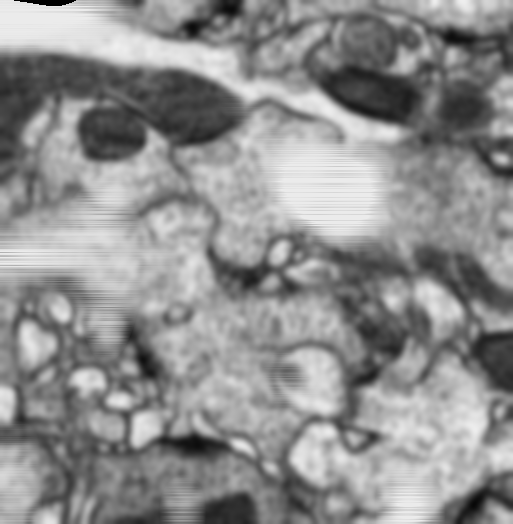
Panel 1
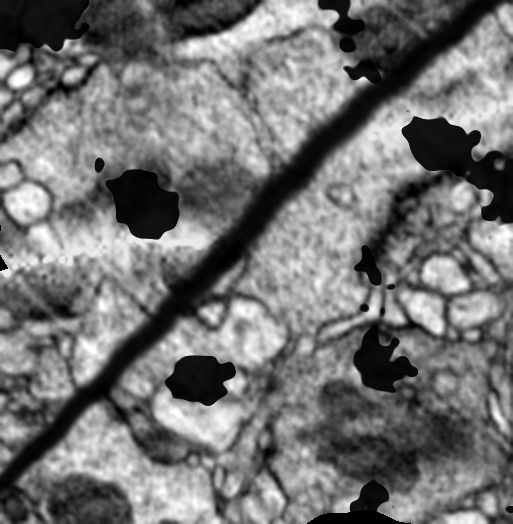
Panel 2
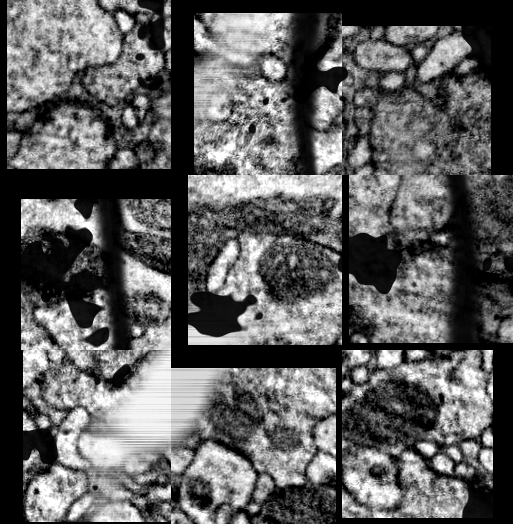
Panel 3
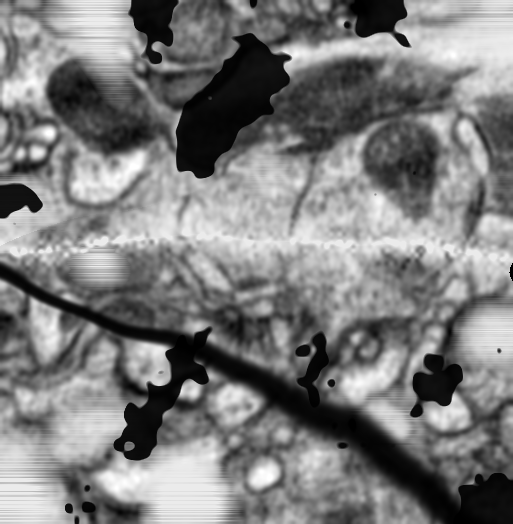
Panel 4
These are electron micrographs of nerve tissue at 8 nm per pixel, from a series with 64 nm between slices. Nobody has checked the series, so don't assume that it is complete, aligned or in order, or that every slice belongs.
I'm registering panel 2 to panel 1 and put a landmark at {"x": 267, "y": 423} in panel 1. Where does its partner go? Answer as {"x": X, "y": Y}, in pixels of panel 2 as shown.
{"x": 304, "y": 306}

